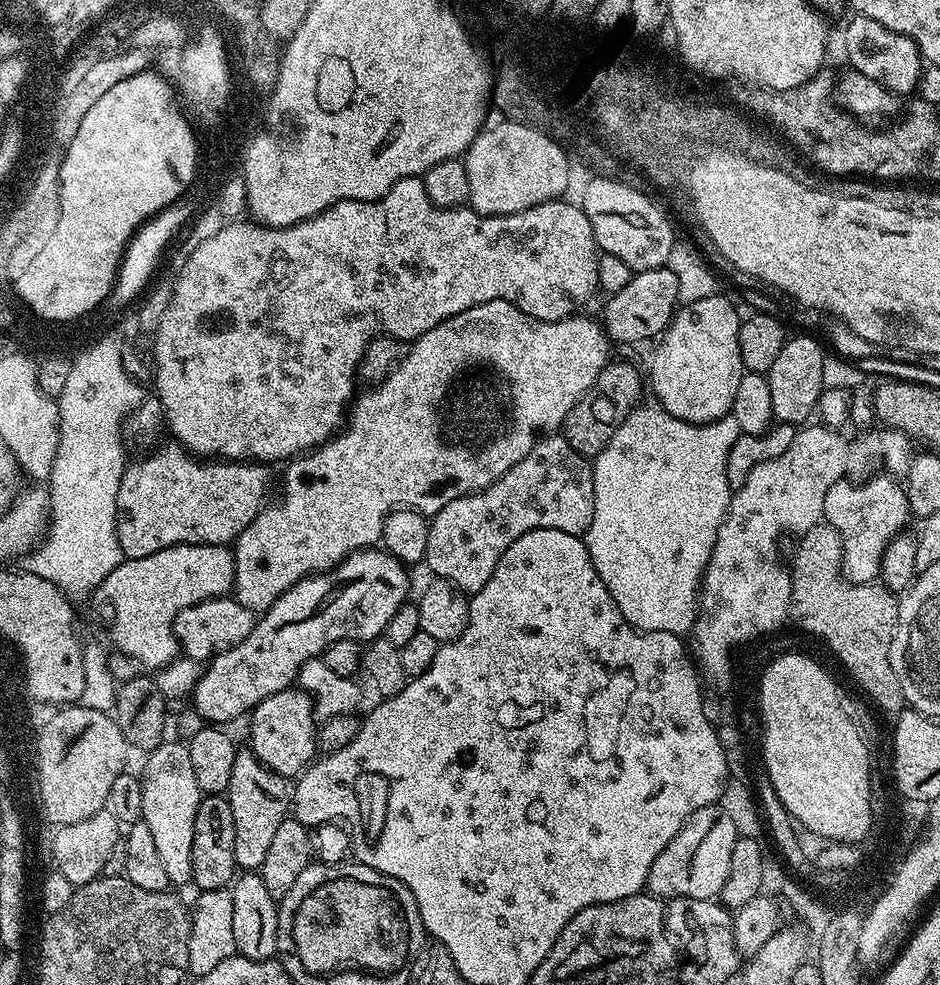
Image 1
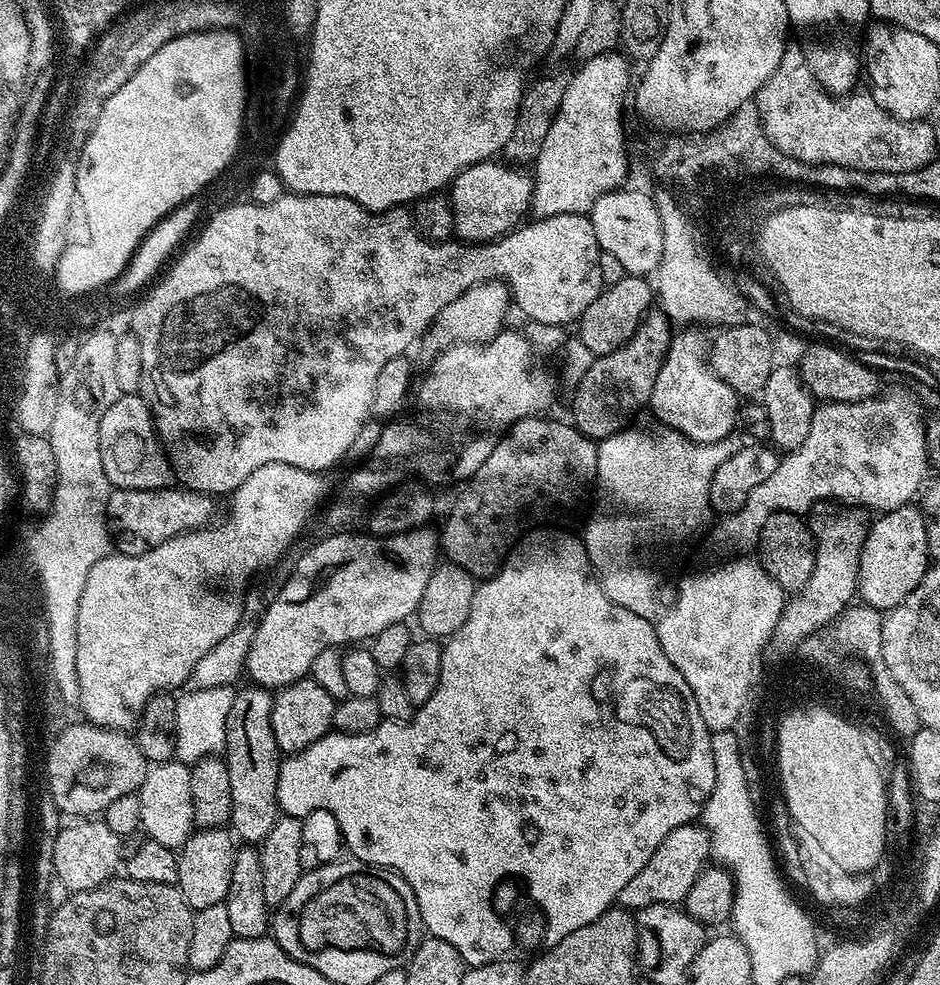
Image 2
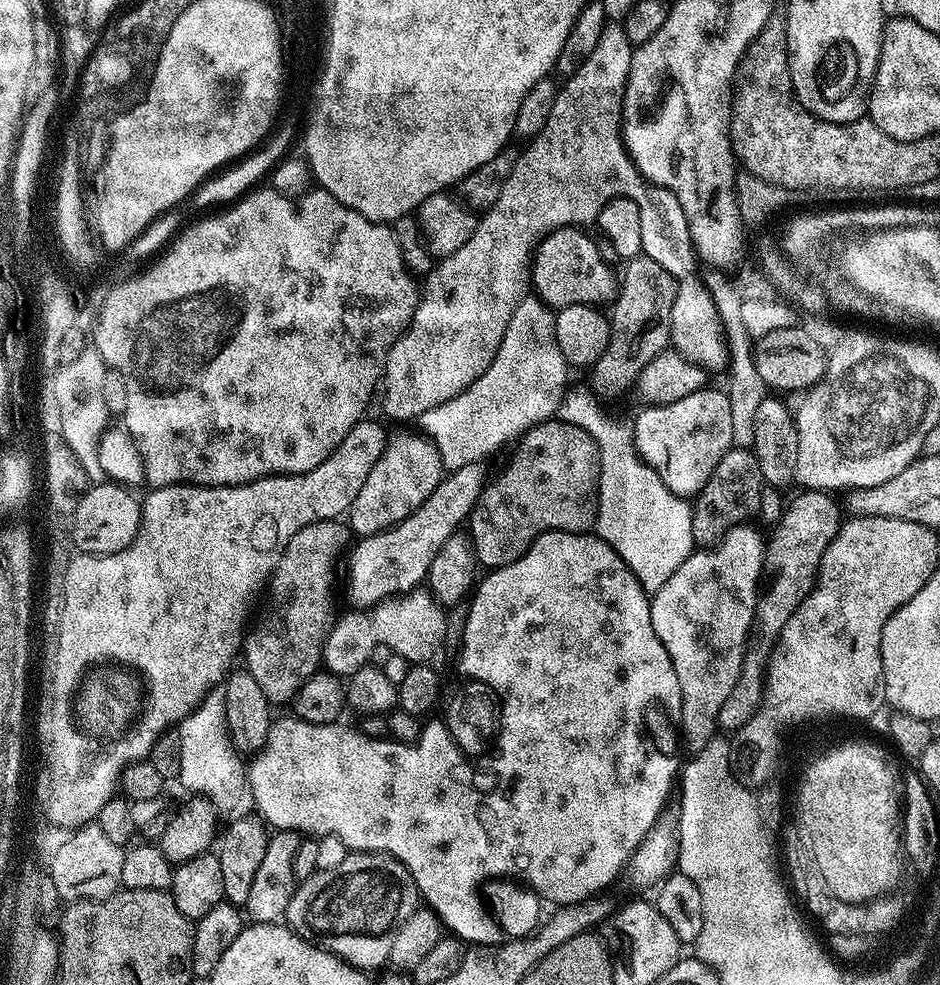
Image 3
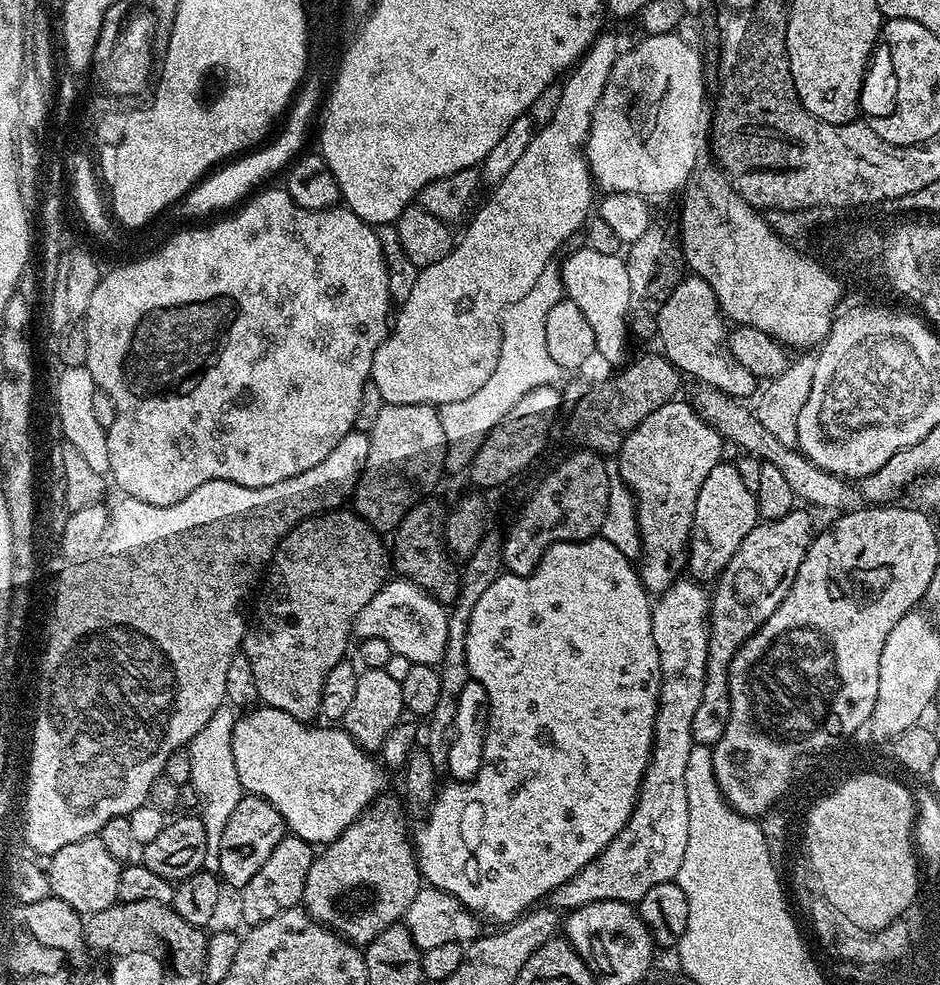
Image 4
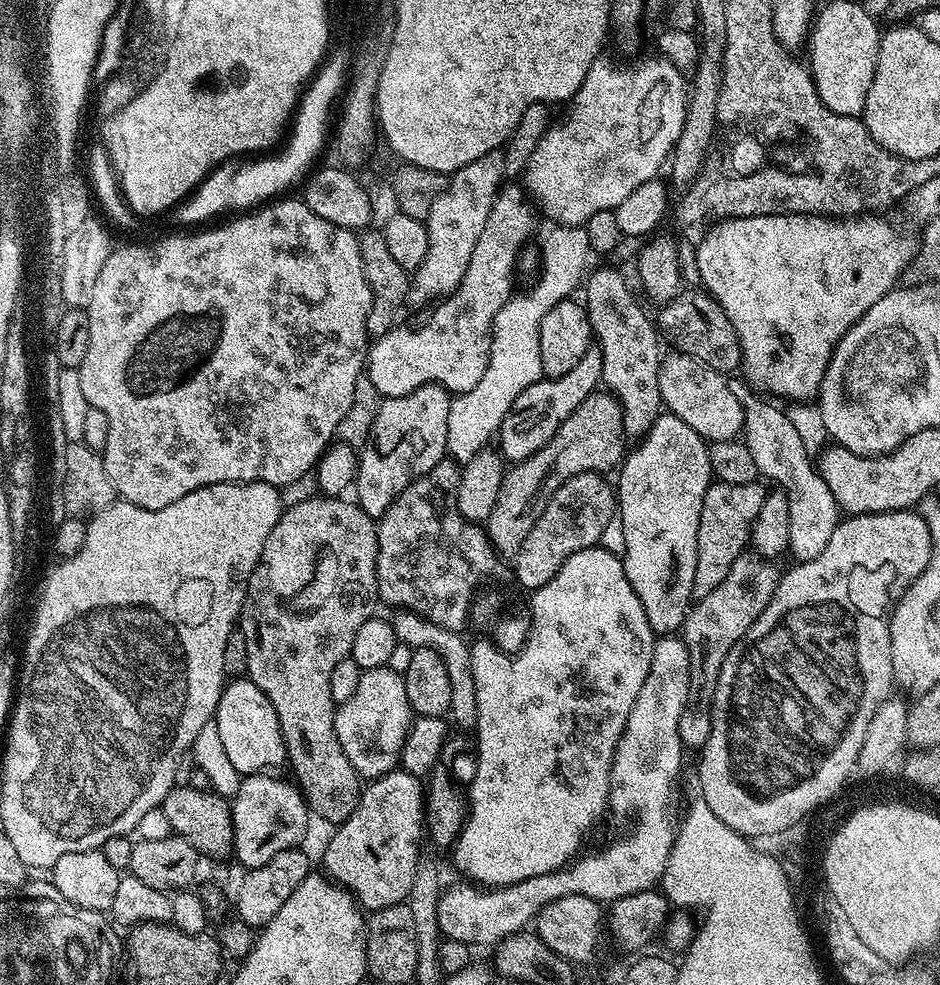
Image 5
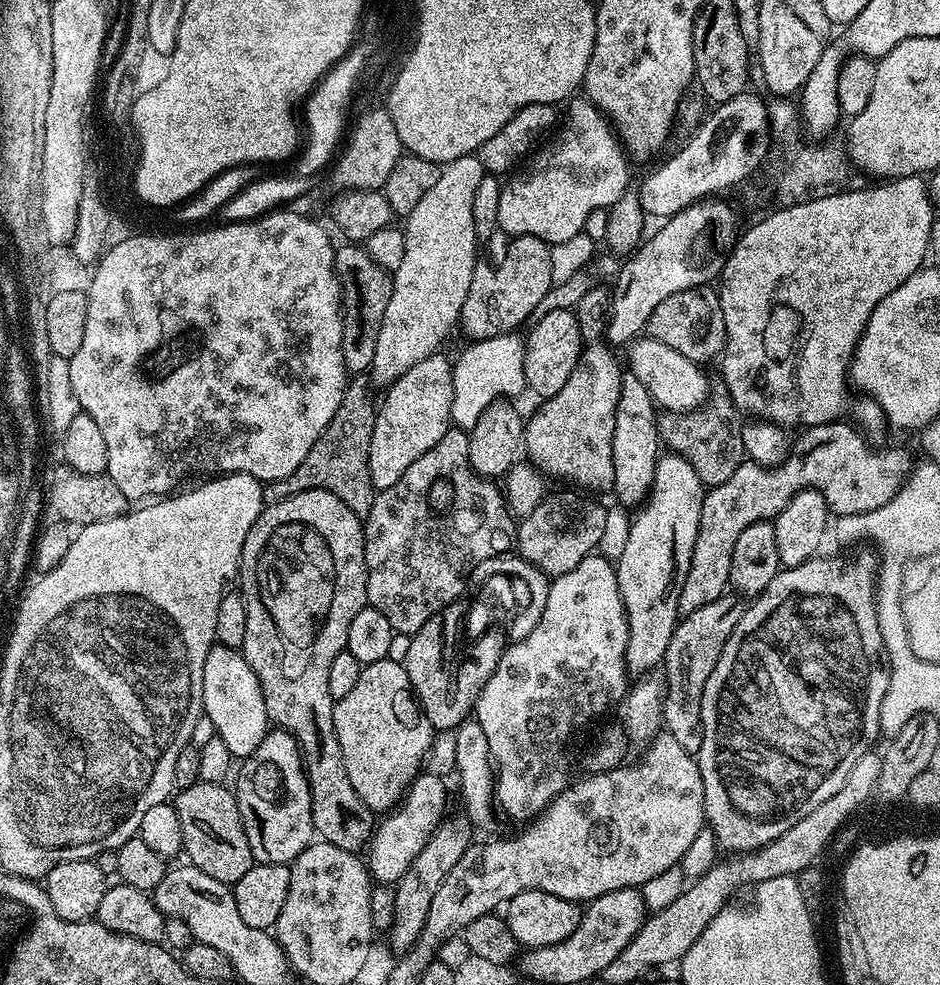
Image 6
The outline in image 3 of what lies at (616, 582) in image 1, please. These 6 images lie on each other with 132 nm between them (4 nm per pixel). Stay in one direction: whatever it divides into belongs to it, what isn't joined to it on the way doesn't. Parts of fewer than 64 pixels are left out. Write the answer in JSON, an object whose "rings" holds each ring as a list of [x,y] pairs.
{"rings":[[[569,387],[558,406],[556,416],[562,422],[586,430],[596,443],[600,459],[600,501],[596,511],[595,535],[620,556],[621,562],[632,572],[637,583],[645,592],[651,594],[658,591],[666,582],[666,578],[670,578],[670,574],[674,574],[674,570],[678,570],[678,566],[682,566],[682,562],[686,562],[686,558],[694,551],[692,504],[683,496],[675,496],[662,482],[662,478],[658,478],[656,471],[640,459],[632,437],[632,424],[623,424],[620,420],[611,420],[610,417],[603,416],[599,406],[601,407],[597,397],[592,395],[591,387]]]}

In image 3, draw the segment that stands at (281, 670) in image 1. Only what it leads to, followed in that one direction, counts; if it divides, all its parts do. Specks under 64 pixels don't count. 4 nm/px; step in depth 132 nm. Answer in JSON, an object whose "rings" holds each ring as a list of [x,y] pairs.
{"rings":[[[483,463],[467,464],[448,472],[434,490],[434,494],[430,494],[430,498],[426,498],[426,502],[422,502],[418,510],[414,510],[402,522],[385,532],[357,539],[351,545],[347,553],[348,600],[353,609],[375,608],[383,600],[417,591],[427,581],[434,554],[438,554],[446,538],[461,531],[466,517],[471,514],[476,500],[482,494],[486,483],[484,467]]]}

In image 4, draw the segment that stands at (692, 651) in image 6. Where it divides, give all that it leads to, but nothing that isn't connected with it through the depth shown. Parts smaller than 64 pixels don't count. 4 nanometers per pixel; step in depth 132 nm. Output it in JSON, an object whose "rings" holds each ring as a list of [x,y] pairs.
{"rings":[[[800,510],[777,520],[757,523],[756,528],[742,538],[742,546],[738,546],[734,558],[730,558],[723,574],[715,581],[716,592],[714,588],[708,605],[708,657],[702,702],[698,702],[698,710],[694,710],[692,723],[695,743],[715,746],[722,738],[730,718],[728,671],[732,656],[767,622],[770,614],[778,610],[798,574],[798,566],[802,566],[813,535],[811,514]]]}

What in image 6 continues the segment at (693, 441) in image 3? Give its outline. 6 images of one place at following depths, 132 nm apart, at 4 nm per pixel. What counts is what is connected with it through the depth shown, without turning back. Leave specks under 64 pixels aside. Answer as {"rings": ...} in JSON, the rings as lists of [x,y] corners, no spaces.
{"rings":[[[661,455],[656,461],[656,473],[648,499],[637,511],[641,512],[631,517],[626,550],[622,550],[622,558],[615,561],[614,567],[628,619],[624,666],[633,677],[646,676],[659,669],[666,646],[670,646],[670,638],[680,616],[678,594],[682,594],[686,570],[690,570],[705,491],[705,484],[685,456]]]}

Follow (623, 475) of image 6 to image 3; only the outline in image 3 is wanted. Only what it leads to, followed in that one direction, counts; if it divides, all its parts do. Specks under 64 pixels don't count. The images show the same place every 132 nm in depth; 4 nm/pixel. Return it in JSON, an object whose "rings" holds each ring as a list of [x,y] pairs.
{"rings":[[[579,227],[559,228],[557,232],[551,232],[540,242],[532,257],[531,287],[534,289],[535,295],[539,296],[553,310],[559,310],[571,304],[604,306],[604,303],[607,305],[618,291],[617,277],[615,275],[612,277],[613,269],[606,262],[602,262],[602,254],[598,254],[595,239],[591,235],[588,237],[584,232],[587,231],[581,230]]]}

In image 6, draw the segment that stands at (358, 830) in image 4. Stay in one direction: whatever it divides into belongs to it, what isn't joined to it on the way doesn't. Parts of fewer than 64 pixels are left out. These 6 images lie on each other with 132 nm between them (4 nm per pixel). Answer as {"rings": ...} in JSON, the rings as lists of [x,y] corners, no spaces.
{"rings":[[[426,770],[413,780],[404,799],[383,817],[372,829],[372,839],[366,845],[366,867],[375,883],[380,886],[395,885],[406,874],[424,843],[445,819],[448,808],[448,788],[445,777],[435,776]]]}

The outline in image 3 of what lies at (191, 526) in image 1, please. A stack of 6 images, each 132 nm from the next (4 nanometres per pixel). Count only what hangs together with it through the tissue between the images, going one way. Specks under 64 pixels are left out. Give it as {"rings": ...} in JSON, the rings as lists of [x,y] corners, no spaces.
{"rings":[[[113,482],[93,483],[79,493],[77,508],[72,517],[75,525],[70,533],[71,543],[76,543],[75,551],[90,556],[109,556],[126,550],[136,540],[140,532],[140,505],[127,487]]]}

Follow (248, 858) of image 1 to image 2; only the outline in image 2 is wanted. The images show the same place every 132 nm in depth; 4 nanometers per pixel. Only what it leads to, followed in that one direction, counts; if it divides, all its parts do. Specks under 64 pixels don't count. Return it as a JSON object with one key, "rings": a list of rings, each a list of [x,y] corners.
{"rings":[[[259,686],[247,687],[237,687],[230,702],[222,759],[230,774],[231,831],[239,839],[240,836],[244,839],[241,841],[256,846],[266,838],[266,834],[270,834],[278,815],[280,803],[276,795],[282,753],[276,744],[272,725],[273,693]]]}

